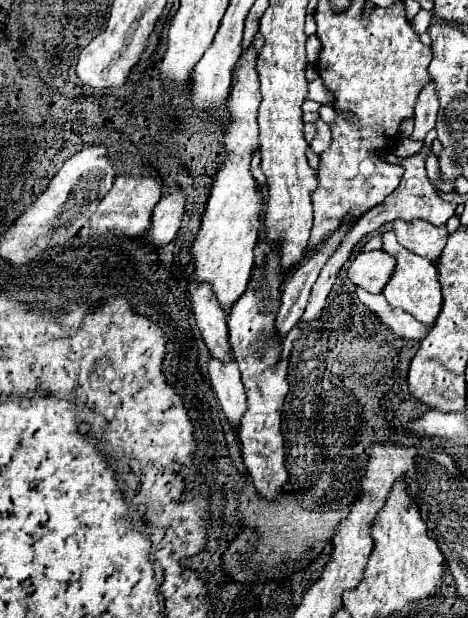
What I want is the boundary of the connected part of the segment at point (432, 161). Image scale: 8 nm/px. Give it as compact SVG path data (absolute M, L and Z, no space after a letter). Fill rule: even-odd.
M432 150L427 156L425 166L430 182L434 185L439 185L442 183L442 179L440 179L440 177L435 178L435 175L439 175L439 165L438 158Z

